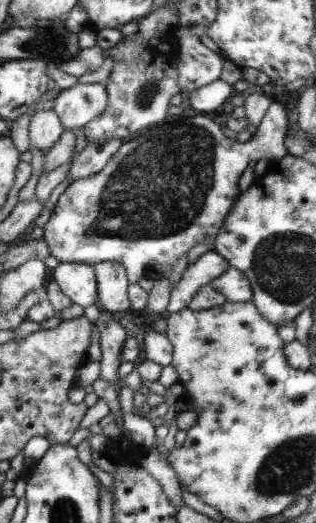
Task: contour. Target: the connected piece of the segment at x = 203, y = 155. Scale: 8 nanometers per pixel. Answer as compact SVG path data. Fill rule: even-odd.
M272 101L265 111L265 115L261 119L261 123L257 127L256 132L245 143L238 143L238 141L231 140L225 137L217 123L210 121L208 117L197 116L191 117L189 114L180 116L167 115L166 118L144 131L141 131L137 138L121 144L115 155L108 161L101 172L89 175L83 179L76 179L69 182L68 187L64 189L58 197L58 200L51 210L49 220L43 225L43 236L41 239L47 243L50 255L55 257L59 262L77 262L93 265L94 263L101 263L102 261L118 261L126 271L126 278L128 283L137 283L141 277L147 275L149 265L152 263L159 263L161 266L175 265L177 258L191 247L197 244L207 244L212 247L215 243L215 235L219 231L219 227L223 225L224 217L227 215L232 203L237 199L240 194L237 188L237 180L240 175L247 169L247 164L252 160L265 159L268 161L275 161L287 157L285 152L284 139L287 133L287 111L285 111L285 103Z

